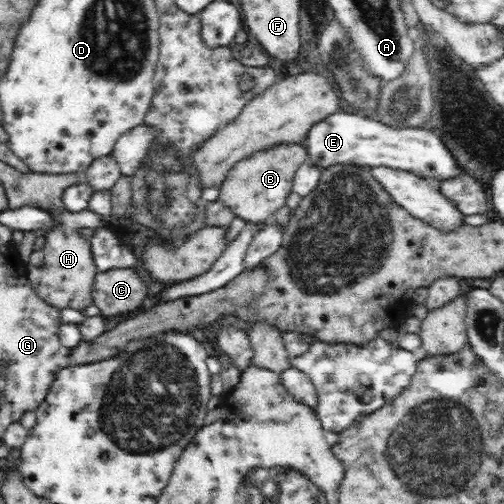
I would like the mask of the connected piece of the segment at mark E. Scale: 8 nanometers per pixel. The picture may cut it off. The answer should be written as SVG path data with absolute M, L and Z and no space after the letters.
M343 110L331 113L323 121L312 125L303 143L307 147L308 162L322 170L336 164L386 167L413 173L433 183L464 174L454 155L434 132L421 127L390 127L370 117L360 117Z

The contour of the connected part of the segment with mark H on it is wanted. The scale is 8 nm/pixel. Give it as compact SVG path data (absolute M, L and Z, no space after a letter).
M90 209L81 211L62 211L50 210L52 216L52 226L44 232L46 236L45 244L43 245L44 264L42 266L27 265L27 280L28 284L39 294L41 300L47 304L54 306L56 309L62 311L71 308L78 311L85 311L92 305L91 291L94 284L95 276L99 273L96 263L93 259L91 251L91 243L88 243L85 238L80 235L82 228L100 228L103 226L101 214L96 214Z

